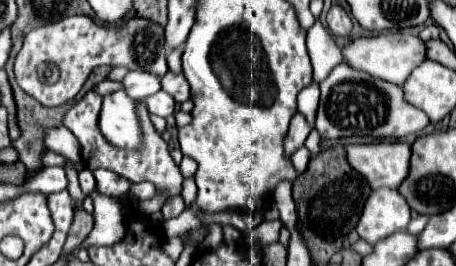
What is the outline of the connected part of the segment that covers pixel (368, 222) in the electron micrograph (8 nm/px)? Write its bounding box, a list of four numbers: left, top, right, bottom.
[357,190,411,244]

